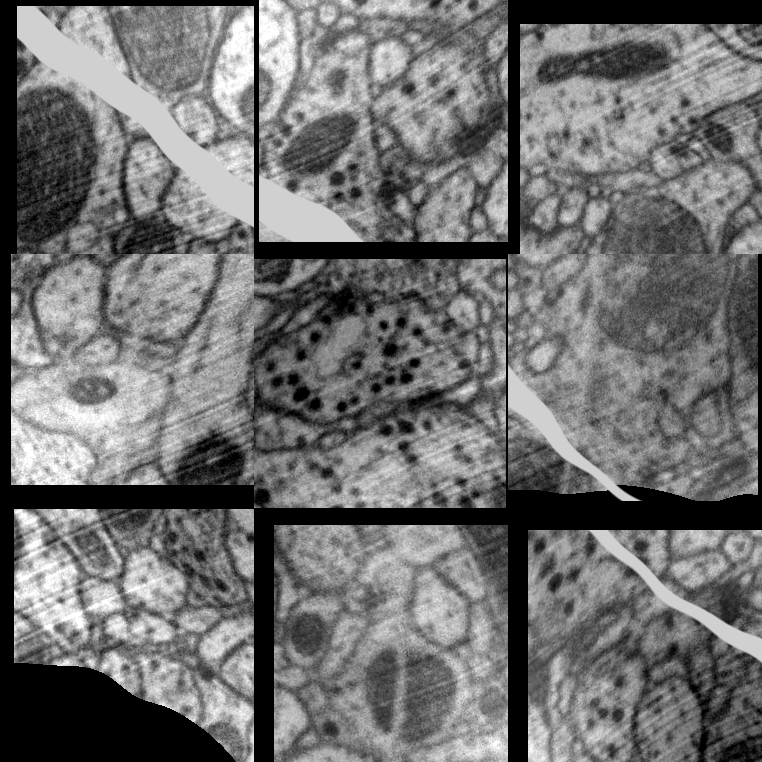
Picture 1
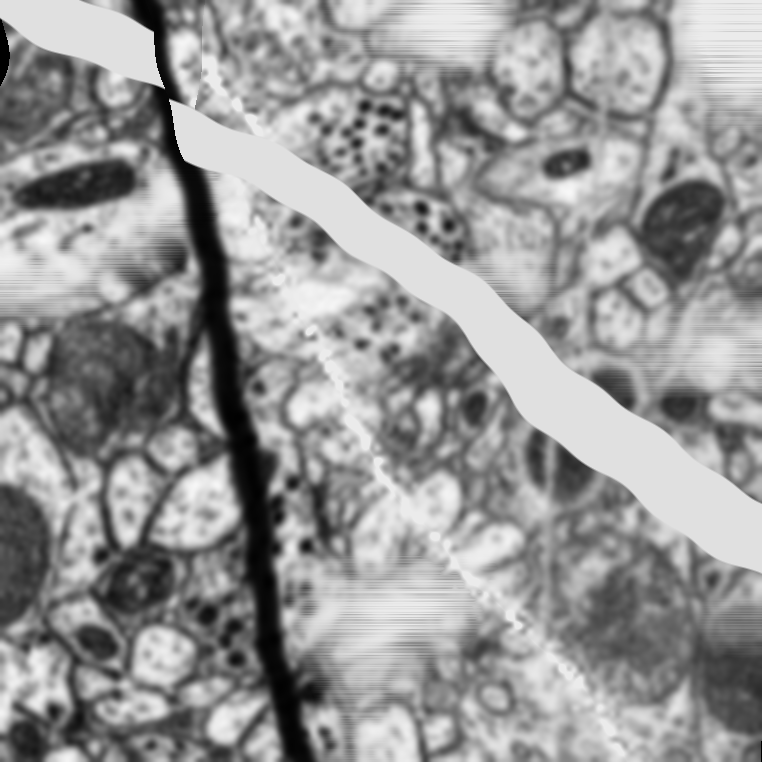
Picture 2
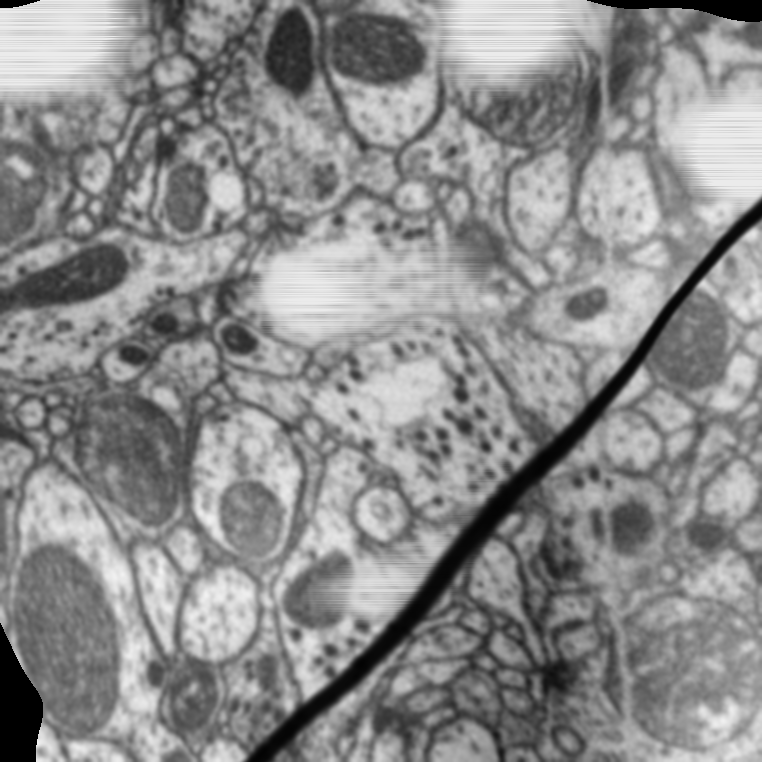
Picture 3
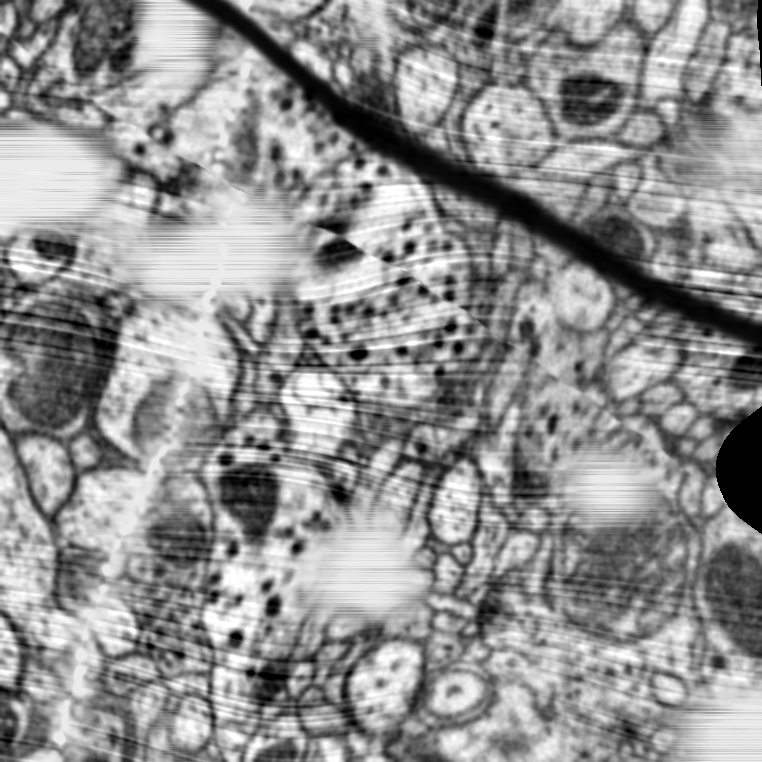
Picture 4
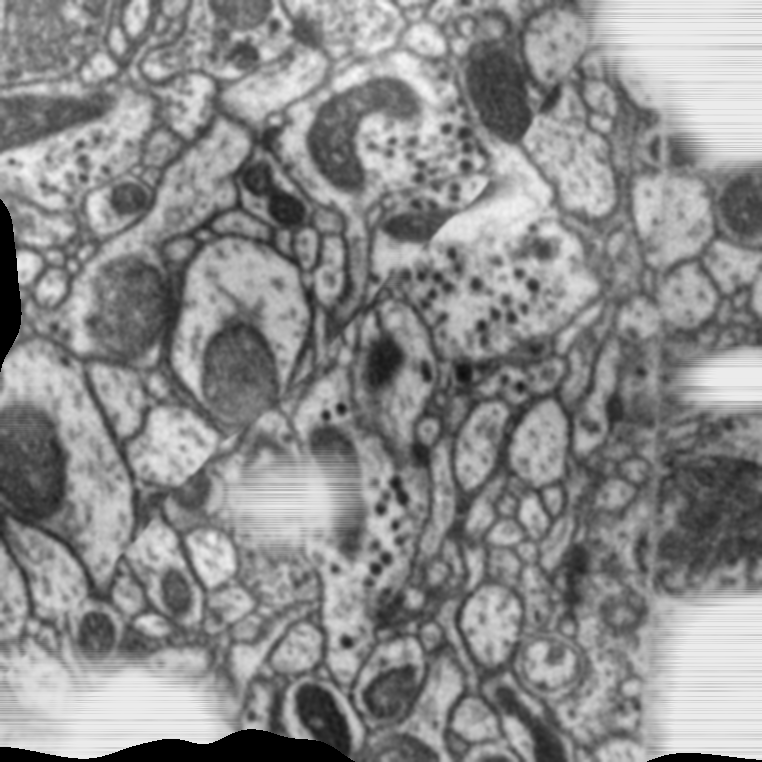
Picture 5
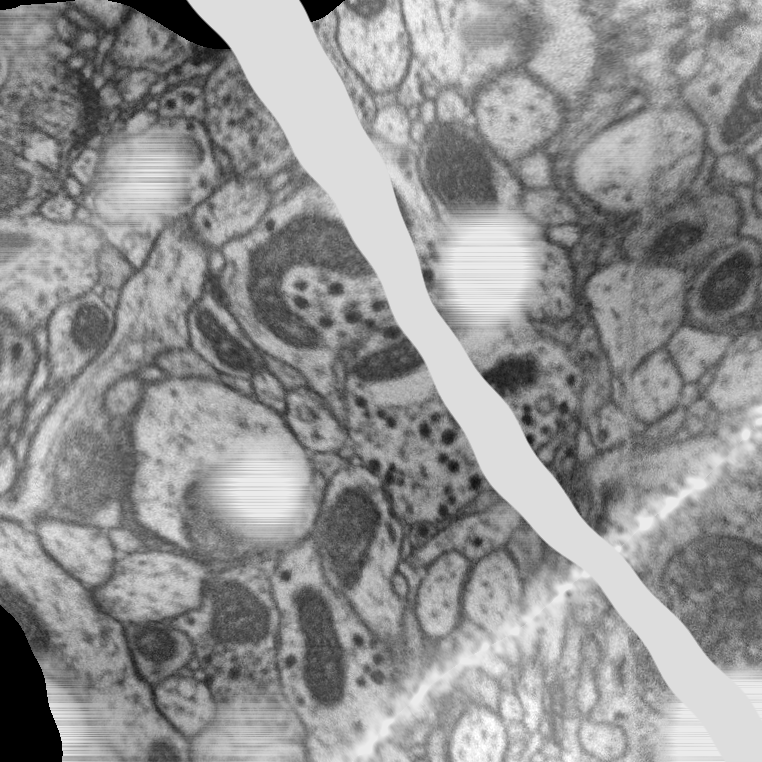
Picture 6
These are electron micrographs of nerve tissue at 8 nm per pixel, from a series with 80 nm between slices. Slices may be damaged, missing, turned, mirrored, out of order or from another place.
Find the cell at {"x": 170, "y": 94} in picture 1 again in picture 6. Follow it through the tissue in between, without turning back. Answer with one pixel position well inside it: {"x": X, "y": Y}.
{"x": 69, "y": 475}

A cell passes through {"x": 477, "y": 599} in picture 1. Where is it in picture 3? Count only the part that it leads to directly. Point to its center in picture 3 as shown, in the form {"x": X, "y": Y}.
{"x": 674, "y": 412}

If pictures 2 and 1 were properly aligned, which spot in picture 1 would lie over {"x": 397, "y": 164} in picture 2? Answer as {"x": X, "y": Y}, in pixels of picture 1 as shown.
{"x": 459, "y": 386}

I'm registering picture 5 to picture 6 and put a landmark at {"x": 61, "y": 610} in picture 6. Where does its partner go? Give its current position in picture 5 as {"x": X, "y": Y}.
{"x": 77, "y": 455}

